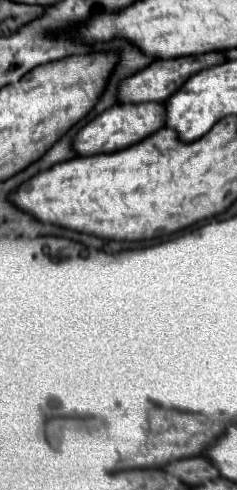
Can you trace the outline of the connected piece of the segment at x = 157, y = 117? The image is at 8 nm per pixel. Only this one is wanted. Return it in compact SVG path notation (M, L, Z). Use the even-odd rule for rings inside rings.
M146 102L146 104L118 104L100 116L96 116L92 122L88 122L74 138L74 150L80 156L92 156L92 154L104 154L104 152L118 152L122 148L128 148L132 144L142 142L152 132L158 132L164 128L166 122L166 104L164 102Z

